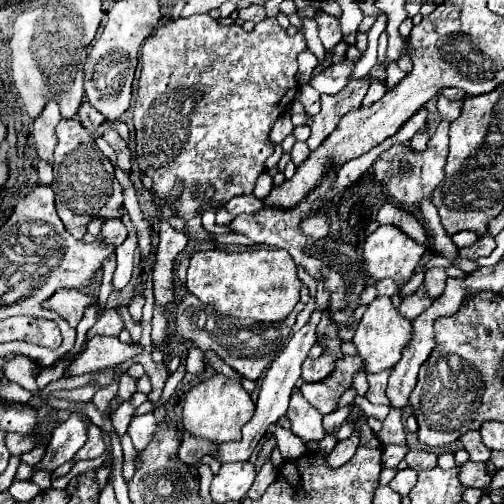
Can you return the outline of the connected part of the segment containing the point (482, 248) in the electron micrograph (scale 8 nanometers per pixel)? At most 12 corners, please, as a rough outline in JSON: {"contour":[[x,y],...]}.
{"contour":[[492,235],[458,251],[462,259],[488,257],[496,249]]}

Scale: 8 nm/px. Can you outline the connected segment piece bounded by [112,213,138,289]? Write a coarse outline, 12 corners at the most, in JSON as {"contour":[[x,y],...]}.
{"contour":[[124,213],[130,235],[116,249],[118,265],[112,277],[114,289],[124,289],[134,271],[138,235]]}

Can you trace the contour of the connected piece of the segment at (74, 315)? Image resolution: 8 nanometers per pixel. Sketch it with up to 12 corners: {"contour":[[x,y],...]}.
{"contour":[[60,289],[46,301],[50,311],[76,327],[94,305],[92,295]]}

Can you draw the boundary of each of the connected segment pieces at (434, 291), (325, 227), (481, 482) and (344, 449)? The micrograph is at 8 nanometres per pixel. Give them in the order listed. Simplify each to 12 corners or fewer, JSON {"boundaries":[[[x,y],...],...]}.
{"boundaries":[[[430,269],[424,277],[430,297],[446,287],[446,269]],[[324,215],[304,219],[300,229],[314,239],[330,233],[330,219]],[[484,463],[462,465],[460,481],[464,487],[488,491],[492,473]],[[360,432],[338,442],[326,463],[339,467],[347,463],[359,445]]]}

